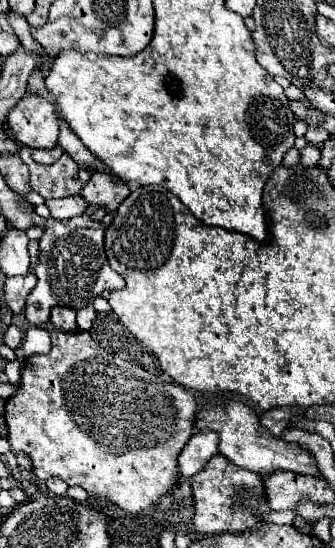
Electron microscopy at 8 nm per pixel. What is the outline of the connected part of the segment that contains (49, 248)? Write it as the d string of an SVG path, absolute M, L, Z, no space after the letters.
M81 214L69 220L45 218L45 232L39 242L39 264L35 268L37 286L27 298L25 316L31 324L41 326L49 320L51 306L67 306L67 308L83 308L93 304L93 300L103 290L123 288L125 280L111 270L105 248L103 248L103 232L105 226L101 220L95 220L89 214Z

